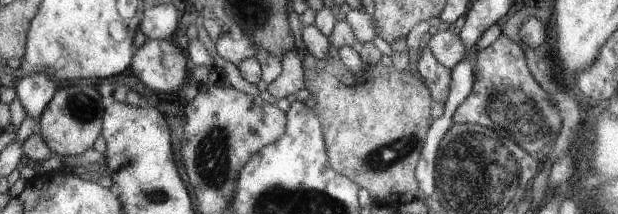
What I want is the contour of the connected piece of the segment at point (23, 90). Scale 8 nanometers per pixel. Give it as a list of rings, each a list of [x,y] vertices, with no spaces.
[[[34,74],[16,83],[16,91],[28,117],[41,121],[46,108],[58,92],[56,80],[46,74]]]

